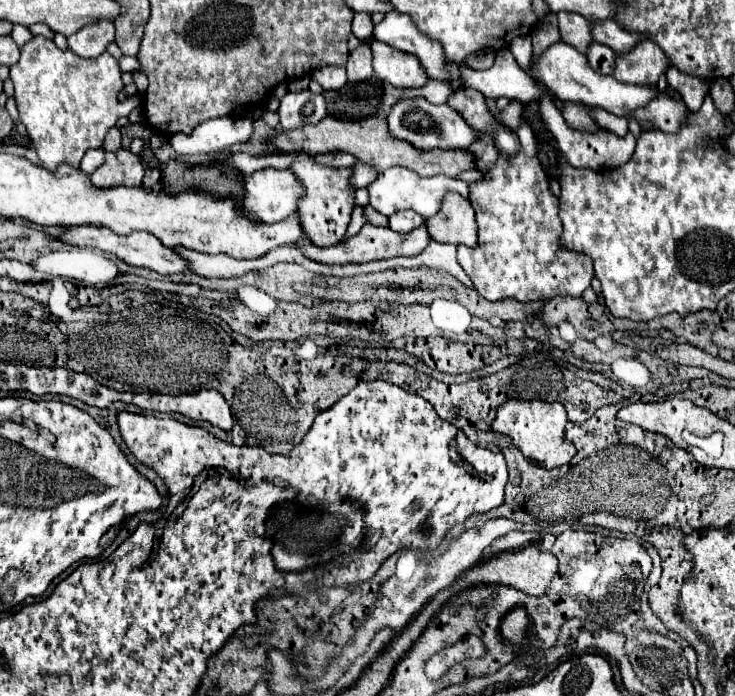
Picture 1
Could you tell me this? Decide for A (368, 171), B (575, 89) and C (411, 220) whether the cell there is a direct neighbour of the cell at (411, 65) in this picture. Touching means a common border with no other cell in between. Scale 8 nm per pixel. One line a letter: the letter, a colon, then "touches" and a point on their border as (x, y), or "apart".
A: apart
B: apart
C: apart

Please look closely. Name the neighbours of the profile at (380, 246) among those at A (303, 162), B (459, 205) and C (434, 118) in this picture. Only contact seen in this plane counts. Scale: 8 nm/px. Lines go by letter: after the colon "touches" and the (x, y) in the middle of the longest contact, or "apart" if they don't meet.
A: touches (324, 246)
B: touches (427, 231)
C: apart

